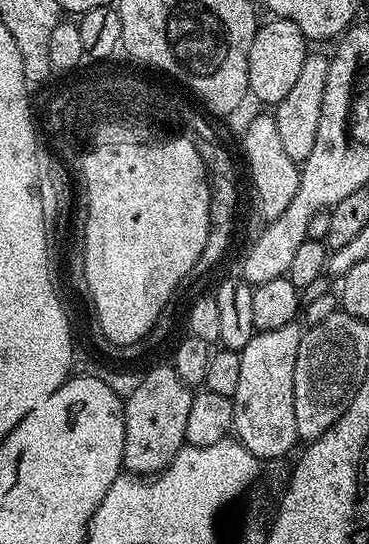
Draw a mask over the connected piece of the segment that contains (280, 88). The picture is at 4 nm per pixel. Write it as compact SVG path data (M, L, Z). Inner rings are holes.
M272 17L258 27L253 36L253 44L249 48L249 84L247 89L252 99L259 102L268 102L273 108L293 88L294 82L299 79L301 68L305 64L309 53L307 37L301 32L296 22L287 18Z

